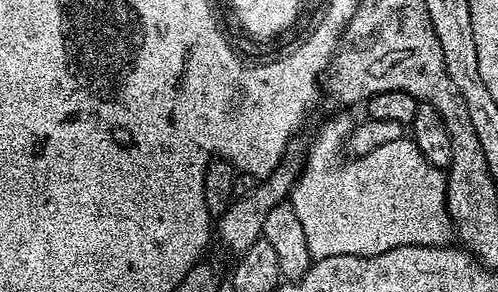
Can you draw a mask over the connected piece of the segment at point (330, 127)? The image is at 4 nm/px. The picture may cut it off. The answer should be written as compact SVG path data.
M345 115L329 119L321 127L313 152L293 185L291 204L303 223L304 236L314 260L340 255L378 255L403 245L439 247L450 242L455 224L449 218L449 206L445 200L447 175L442 168L431 165L427 157L419 153L412 138L406 137L397 144L375 149L369 155L354 158L353 163L341 160L341 151L346 150L351 122Z

